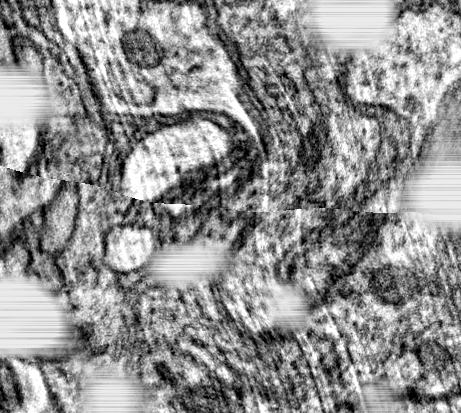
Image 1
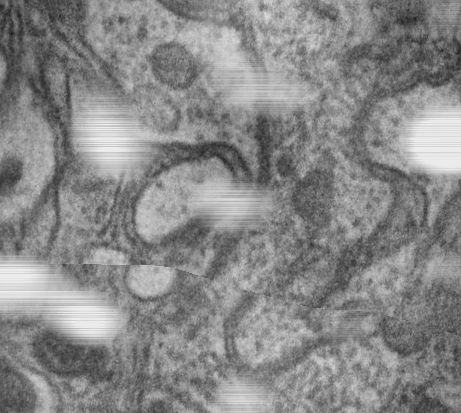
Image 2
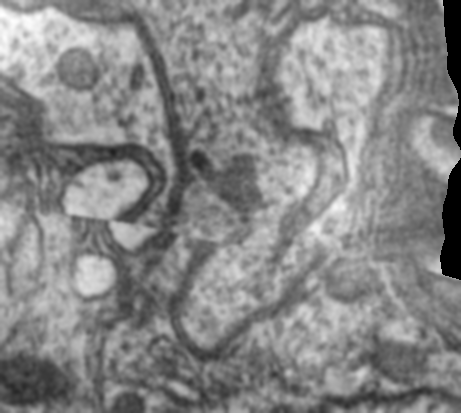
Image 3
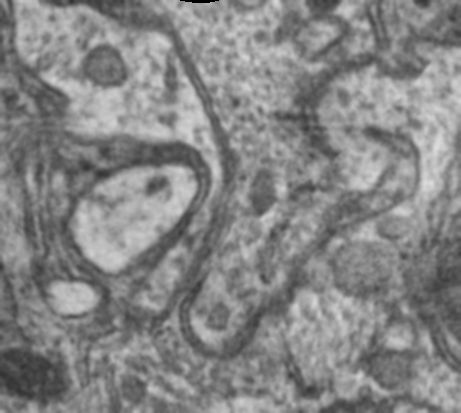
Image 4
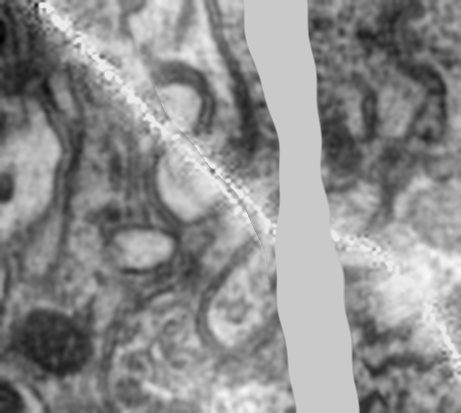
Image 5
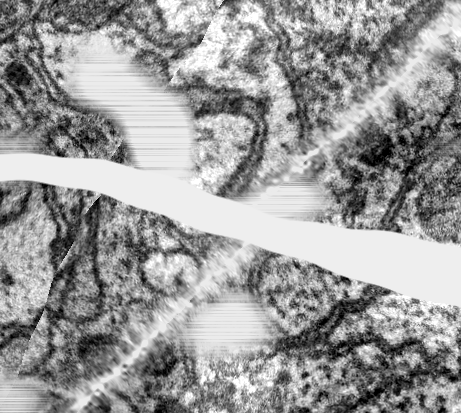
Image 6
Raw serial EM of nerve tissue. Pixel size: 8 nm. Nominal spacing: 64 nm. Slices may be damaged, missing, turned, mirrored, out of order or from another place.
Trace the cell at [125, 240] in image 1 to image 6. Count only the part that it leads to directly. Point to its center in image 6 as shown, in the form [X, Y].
[164, 271]

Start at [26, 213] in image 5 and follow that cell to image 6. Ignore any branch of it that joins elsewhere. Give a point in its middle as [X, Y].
[17, 273]

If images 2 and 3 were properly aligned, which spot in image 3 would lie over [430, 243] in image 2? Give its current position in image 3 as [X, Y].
[356, 190]

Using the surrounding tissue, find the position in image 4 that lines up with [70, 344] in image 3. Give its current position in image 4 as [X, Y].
[58, 349]

